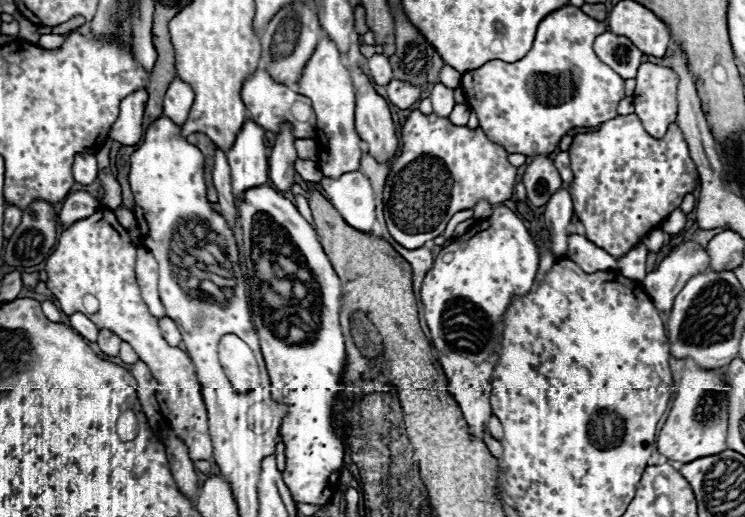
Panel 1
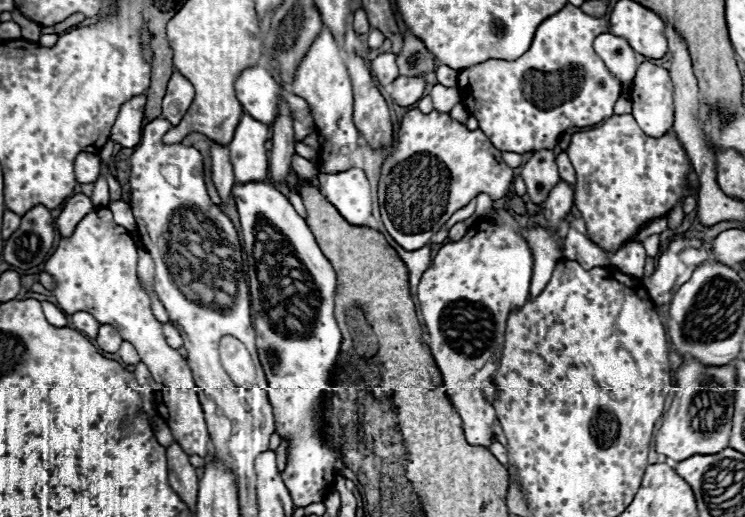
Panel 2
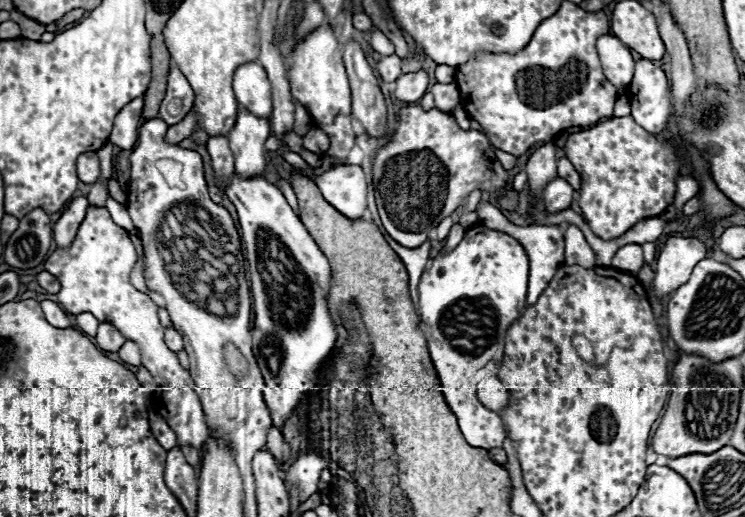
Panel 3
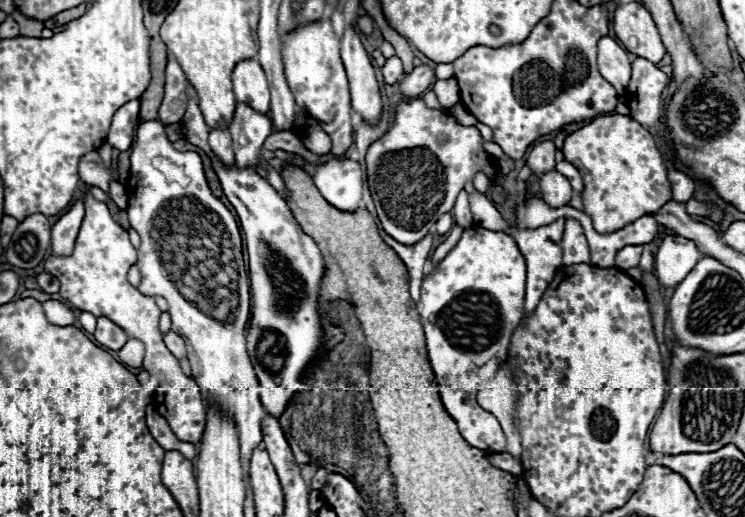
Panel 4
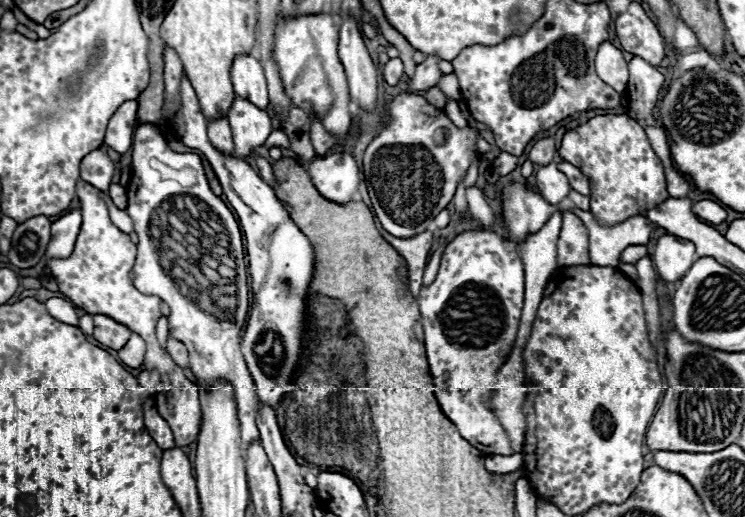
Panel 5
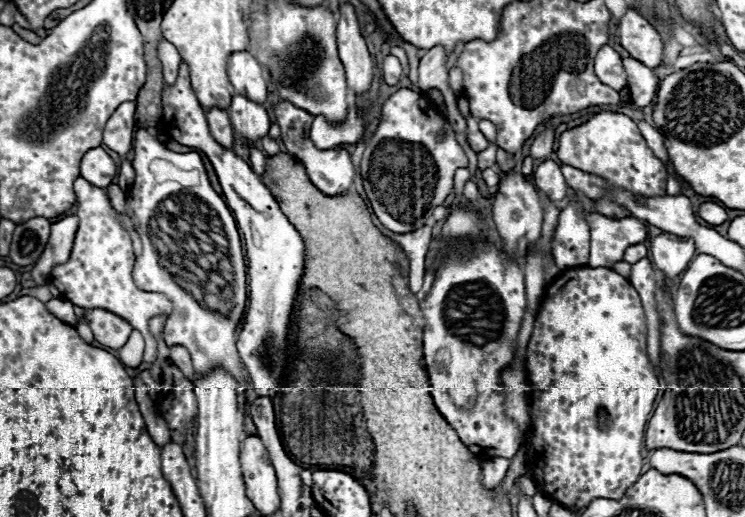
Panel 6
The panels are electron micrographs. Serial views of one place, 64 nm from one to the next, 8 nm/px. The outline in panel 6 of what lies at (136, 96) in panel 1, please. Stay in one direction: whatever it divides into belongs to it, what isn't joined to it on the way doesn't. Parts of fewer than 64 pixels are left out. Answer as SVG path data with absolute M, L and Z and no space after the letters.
M136 102L120 104L104 128L104 144L114 152L118 152L122 158L132 148L132 134L136 126L134 110L136 110Z

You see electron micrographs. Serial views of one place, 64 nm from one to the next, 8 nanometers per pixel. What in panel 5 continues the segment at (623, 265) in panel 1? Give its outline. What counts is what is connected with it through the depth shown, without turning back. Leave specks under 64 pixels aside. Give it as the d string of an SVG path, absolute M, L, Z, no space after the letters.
M628 246L620 254L620 264L636 264L646 254L646 246Z

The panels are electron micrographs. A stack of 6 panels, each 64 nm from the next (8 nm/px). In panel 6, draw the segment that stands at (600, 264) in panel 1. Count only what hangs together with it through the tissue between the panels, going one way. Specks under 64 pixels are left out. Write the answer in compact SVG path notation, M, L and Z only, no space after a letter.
M570 202L558 216L558 228L552 240L554 260L558 268L568 266L586 266L588 264L588 246L590 246L590 228L584 220L584 208L578 202Z

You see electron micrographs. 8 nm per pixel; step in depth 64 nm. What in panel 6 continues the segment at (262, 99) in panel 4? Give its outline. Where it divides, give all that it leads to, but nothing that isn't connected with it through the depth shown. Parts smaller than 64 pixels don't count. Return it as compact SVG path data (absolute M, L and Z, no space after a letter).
M234 52L228 60L228 76L236 94L242 94L258 104L264 104L268 90L262 66L250 52Z

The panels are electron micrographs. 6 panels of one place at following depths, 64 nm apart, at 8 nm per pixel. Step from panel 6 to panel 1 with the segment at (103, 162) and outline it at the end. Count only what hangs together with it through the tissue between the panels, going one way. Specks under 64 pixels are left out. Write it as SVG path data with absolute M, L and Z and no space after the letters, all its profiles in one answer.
M86 152L76 154L72 174L74 174L74 180L78 184L92 184L96 180L96 174L98 174L96 158L92 154L86 154Z

